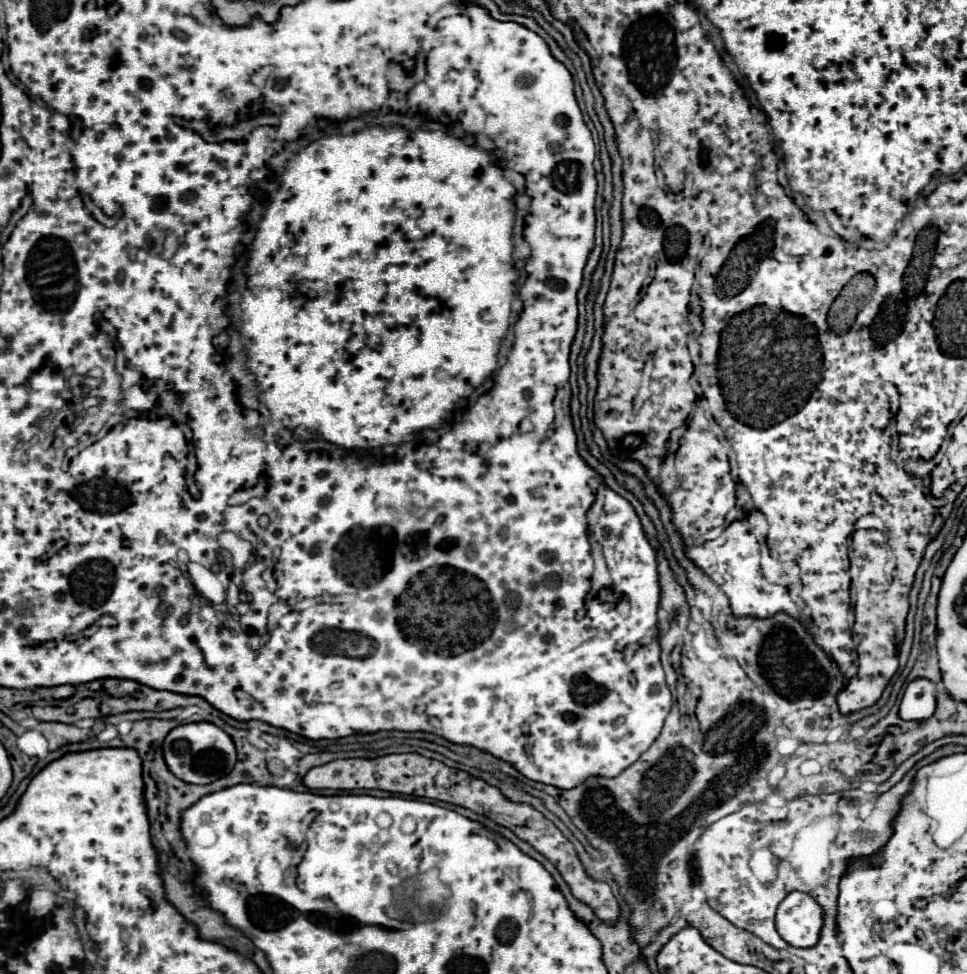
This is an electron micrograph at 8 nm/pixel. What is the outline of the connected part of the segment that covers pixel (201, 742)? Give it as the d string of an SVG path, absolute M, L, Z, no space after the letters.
M188 723L172 729L164 739L164 759L168 769L178 775L178 779L194 785L206 785L220 777L226 777L236 763L234 741L212 723Z

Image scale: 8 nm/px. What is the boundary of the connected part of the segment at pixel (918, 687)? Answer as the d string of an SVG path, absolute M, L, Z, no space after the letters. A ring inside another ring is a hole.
M912 681L906 687L900 717L902 719L928 719L936 709L936 691L938 685L932 689L932 681Z

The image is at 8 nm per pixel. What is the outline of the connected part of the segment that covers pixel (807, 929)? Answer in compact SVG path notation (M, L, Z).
M800 891L790 893L778 907L776 929L792 947L814 947L822 931L824 915L818 903Z

